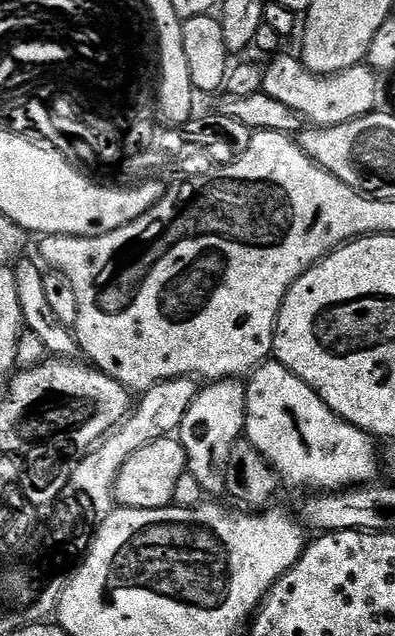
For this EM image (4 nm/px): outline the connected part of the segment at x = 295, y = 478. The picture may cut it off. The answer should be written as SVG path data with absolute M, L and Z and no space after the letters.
M264 362L255 369L247 384L247 427L245 436L250 447L257 448L274 466L295 484L315 490L342 490L370 484L376 479L379 464L375 461L372 433L343 419L310 384L282 362Z

